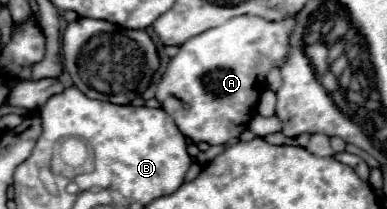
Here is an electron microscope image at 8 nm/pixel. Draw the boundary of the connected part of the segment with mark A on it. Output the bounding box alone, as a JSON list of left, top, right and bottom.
[156,16,294,144]

